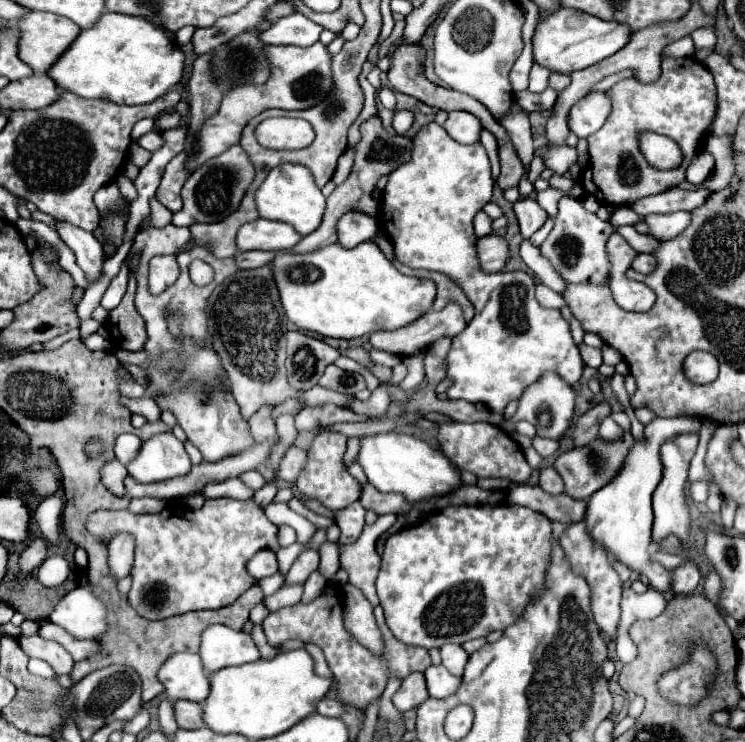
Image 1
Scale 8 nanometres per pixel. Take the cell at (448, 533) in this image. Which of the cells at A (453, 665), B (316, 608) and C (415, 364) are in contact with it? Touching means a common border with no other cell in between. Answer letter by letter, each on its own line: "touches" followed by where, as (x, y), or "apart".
A: touches (450, 643)
B: touches (393, 632)
C: apart

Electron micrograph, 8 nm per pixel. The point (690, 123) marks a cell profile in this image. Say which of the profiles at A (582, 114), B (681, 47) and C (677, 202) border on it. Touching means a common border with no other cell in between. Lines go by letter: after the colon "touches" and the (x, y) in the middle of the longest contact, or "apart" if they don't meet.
A: touches (607, 116)
B: touches (676, 58)
C: touches (655, 194)

